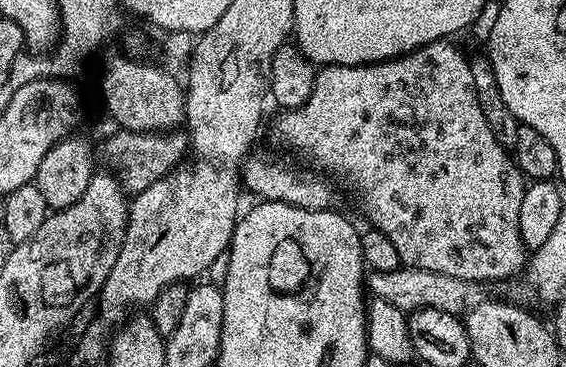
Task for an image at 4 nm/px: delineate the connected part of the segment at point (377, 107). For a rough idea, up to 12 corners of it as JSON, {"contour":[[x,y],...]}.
{"contour":[[469,59],[322,66],[277,135],[404,266],[520,276]]}

